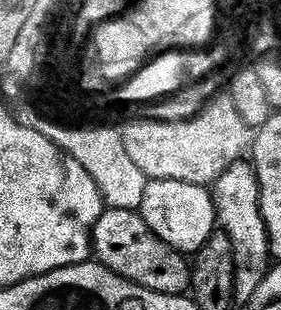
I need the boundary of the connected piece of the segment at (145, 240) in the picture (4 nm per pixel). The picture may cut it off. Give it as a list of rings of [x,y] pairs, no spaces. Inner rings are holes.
[[[115,206],[103,209],[92,227],[92,254],[103,266],[120,277],[155,290],[161,294],[180,294],[189,287],[190,268],[179,251],[173,250],[142,219],[137,209],[125,210]]]

